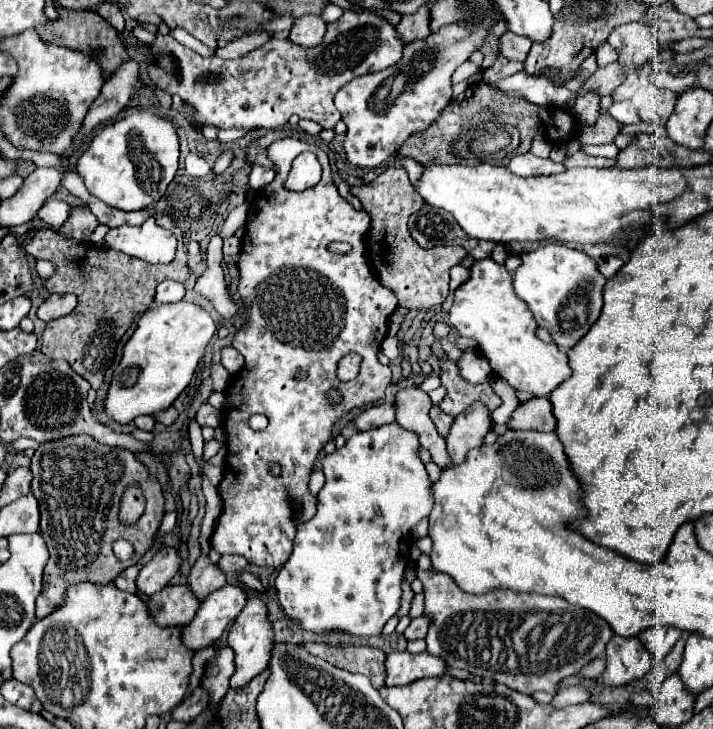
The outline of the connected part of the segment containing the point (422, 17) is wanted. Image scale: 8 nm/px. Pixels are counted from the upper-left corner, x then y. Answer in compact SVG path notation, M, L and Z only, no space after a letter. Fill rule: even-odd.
M430 2L428 6L420 6L414 14L404 14L398 28L400 38L404 40L404 44L418 40L418 38L426 38L430 34Z

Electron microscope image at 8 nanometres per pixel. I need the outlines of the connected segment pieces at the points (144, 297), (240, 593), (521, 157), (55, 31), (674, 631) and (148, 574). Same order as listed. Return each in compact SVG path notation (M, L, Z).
M54 228L36 230L26 244L26 254L38 260L50 260L56 266L56 272L44 284L46 290L72 292L78 296L78 306L70 314L46 324L40 350L52 360L64 358L70 362L70 366L74 366L74 370L86 378L94 390L98 390L114 360L118 340L126 334L132 320L150 308L156 286L168 278L178 282L186 282L190 278L182 232L174 228L174 234L178 238L176 258L170 264L148 264L116 250L104 250L92 242L74 242Z
M226 584L224 588L210 594L202 604L194 620L182 628L182 638L186 646L200 650L208 644L214 644L224 628L234 622L242 612L242 606L248 602L246 590L240 584Z
M526 152L526 154L514 154L508 168L514 174L520 176L534 176L534 174L560 174L564 168L564 164L556 164L550 158L536 158L534 154Z
M62 8L62 14L60 14L60 20L54 20L50 28L38 28L38 34L42 40L50 42L50 44L60 44L60 46L68 46L72 50L84 50L84 52L92 52L92 50L100 50L102 52L102 70L104 70L104 76L108 78L128 56L118 32L110 26L110 22L106 22L100 14L94 14L92 10L72 10L72 12L66 12L66 8Z
M654 626L650 630L642 630L642 634L638 634L638 638L644 642L644 646L652 652L654 660L662 660L672 646L676 644L676 640L680 638L680 630L674 626Z
M162 546L156 552L156 556L138 574L138 580L136 580L138 590L142 590L148 596L162 590L180 570L180 564L182 564L182 558L180 558L178 548Z

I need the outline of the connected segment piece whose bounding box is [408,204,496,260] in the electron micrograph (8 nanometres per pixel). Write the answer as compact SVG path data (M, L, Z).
M424 204L418 212L410 216L410 234L422 248L434 248L444 244L456 244L466 248L466 252L474 260L488 258L496 246L496 242L486 240L474 240L466 236L466 232L454 222L454 216L446 210L434 208L430 204Z

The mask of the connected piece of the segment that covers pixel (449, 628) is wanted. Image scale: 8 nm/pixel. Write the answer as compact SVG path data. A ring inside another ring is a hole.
M418 570L418 579L424 586L424 614L430 618L426 634L428 652L446 660L450 668L464 668L476 676L476 680L488 680L506 684L518 692L548 692L556 694L556 684L568 676L574 676L590 660L604 656L608 640L614 636L610 624L590 610L580 610L558 596L542 594L514 594L510 590L492 590L476 596L462 592L462 588L448 576L436 570Z

